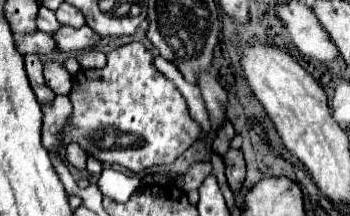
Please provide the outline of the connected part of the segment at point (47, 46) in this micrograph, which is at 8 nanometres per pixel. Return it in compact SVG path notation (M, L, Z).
M34 31L26 33L26 37L16 37L16 49L26 55L26 53L36 53L36 55L50 55L54 49L54 39L48 33Z

